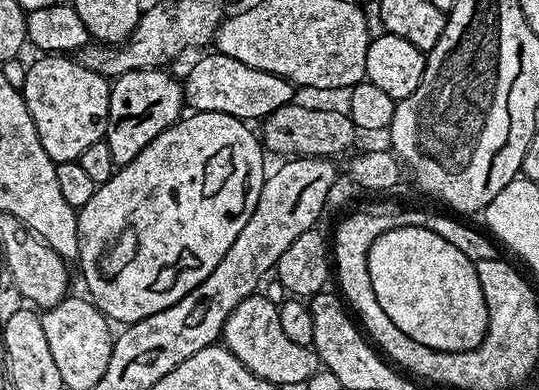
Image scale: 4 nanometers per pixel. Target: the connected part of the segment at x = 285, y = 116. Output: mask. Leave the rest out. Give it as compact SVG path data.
M299 101L288 103L282 109L263 120L264 135L262 131L262 143L269 152L280 157L337 157L343 151L348 151L356 143L358 132L354 121L343 110L331 111L328 107L303 107Z

